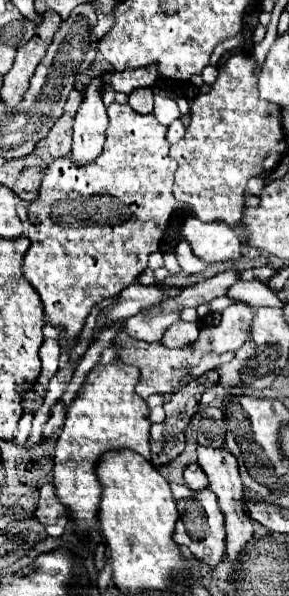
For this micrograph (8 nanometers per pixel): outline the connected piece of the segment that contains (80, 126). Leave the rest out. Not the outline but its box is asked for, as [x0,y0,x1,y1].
[73,78,107,164]

